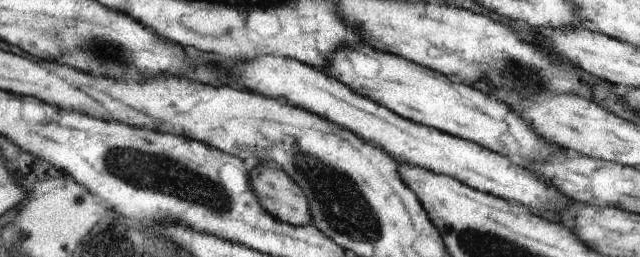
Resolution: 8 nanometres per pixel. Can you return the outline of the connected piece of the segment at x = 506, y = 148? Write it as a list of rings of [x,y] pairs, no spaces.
[[[363,42],[337,51],[323,72],[407,120],[473,141],[483,148],[509,157],[509,160],[526,169],[535,159],[542,161],[564,152],[556,145],[546,143],[515,109],[499,98],[472,84],[454,80],[444,73],[405,60],[405,57],[381,52]]]

